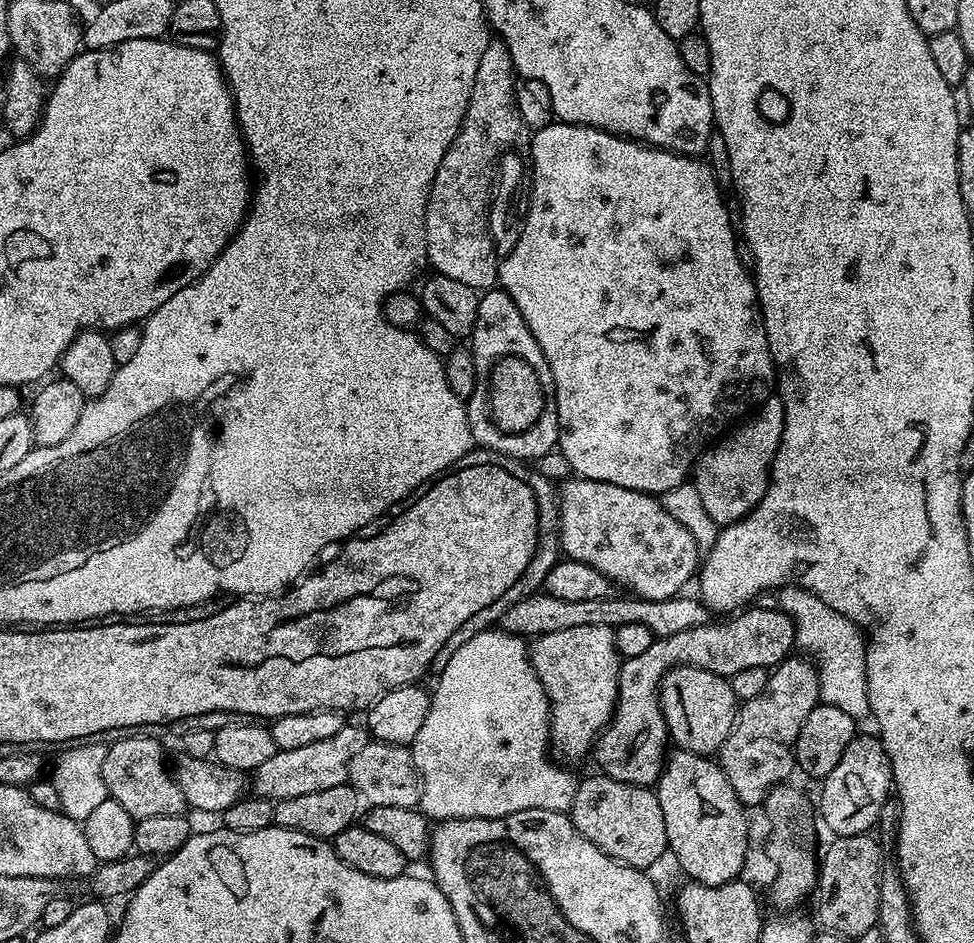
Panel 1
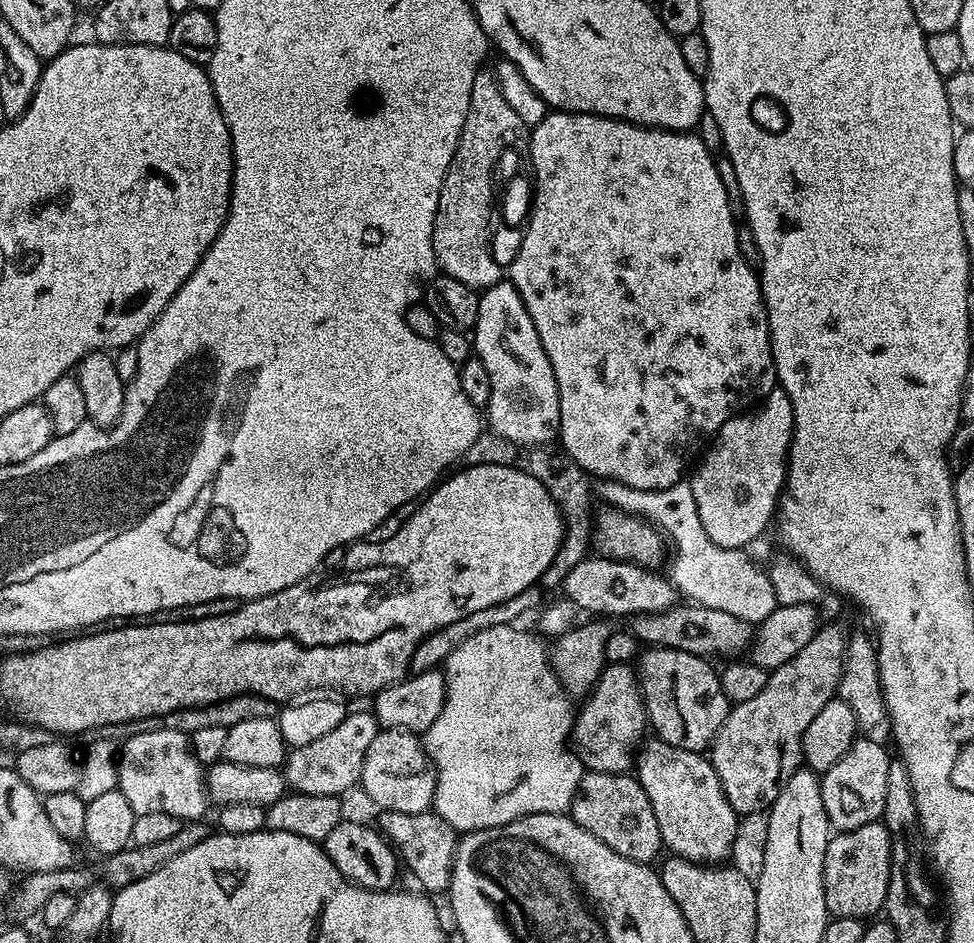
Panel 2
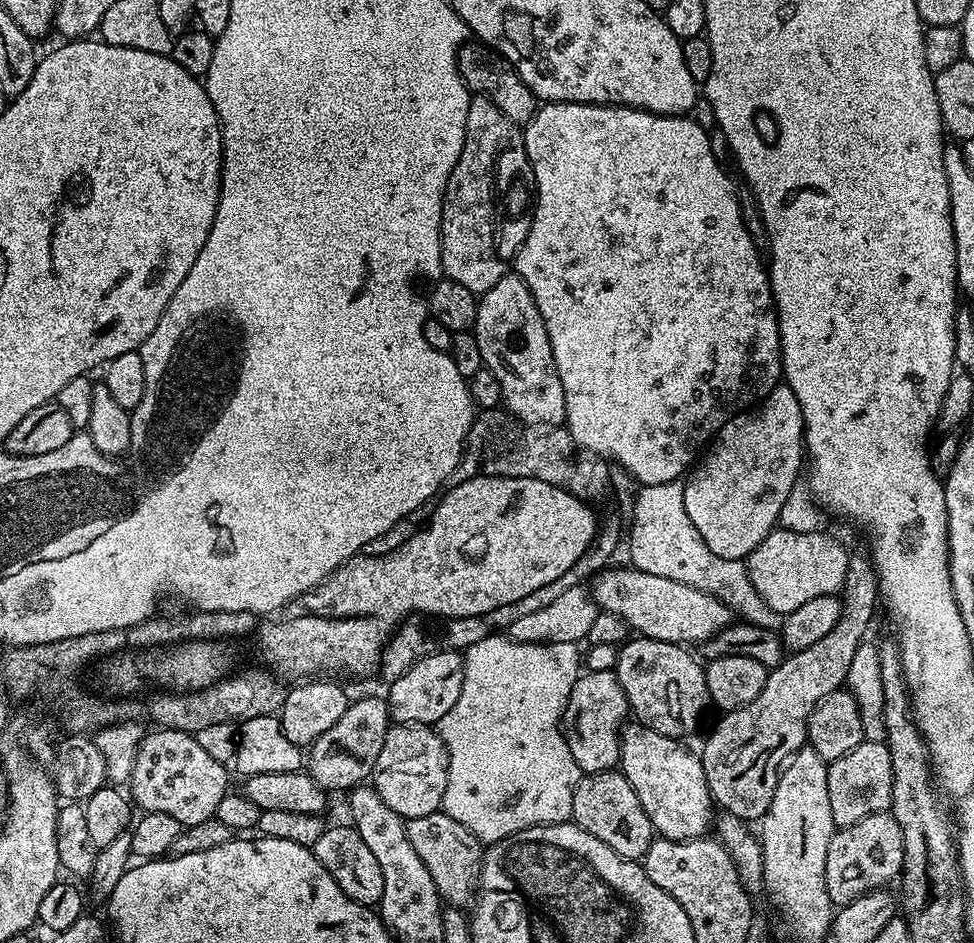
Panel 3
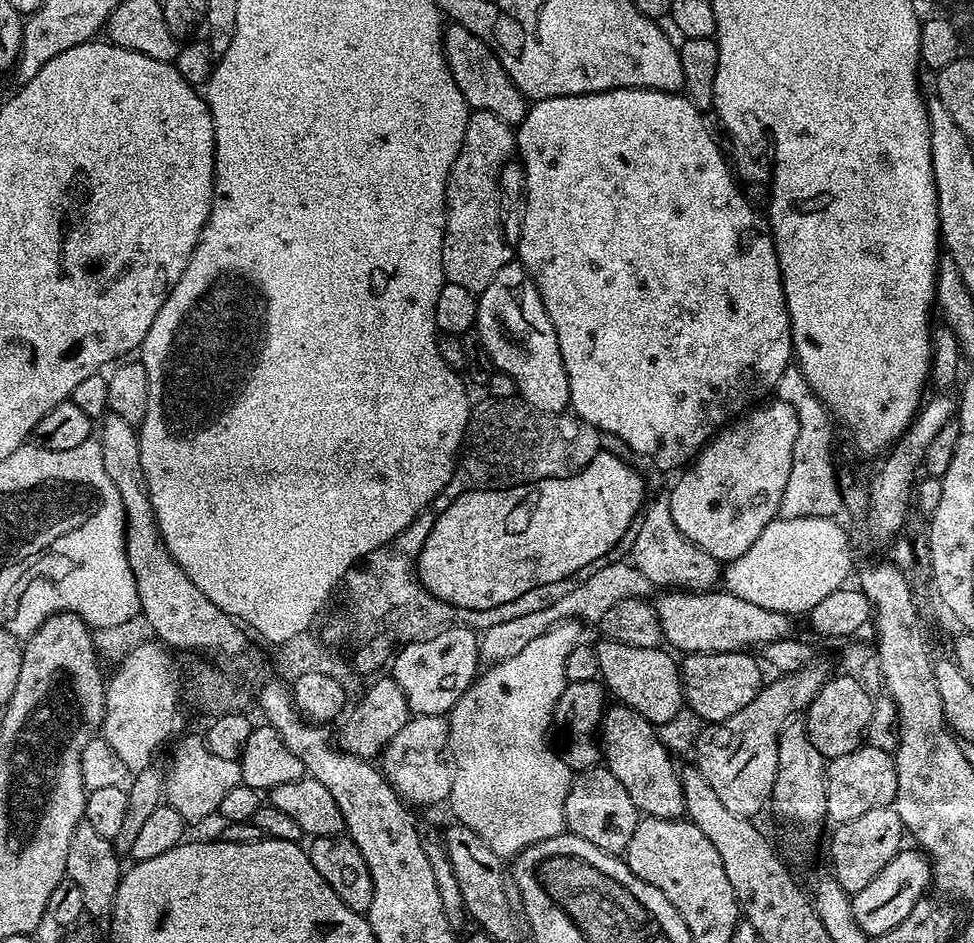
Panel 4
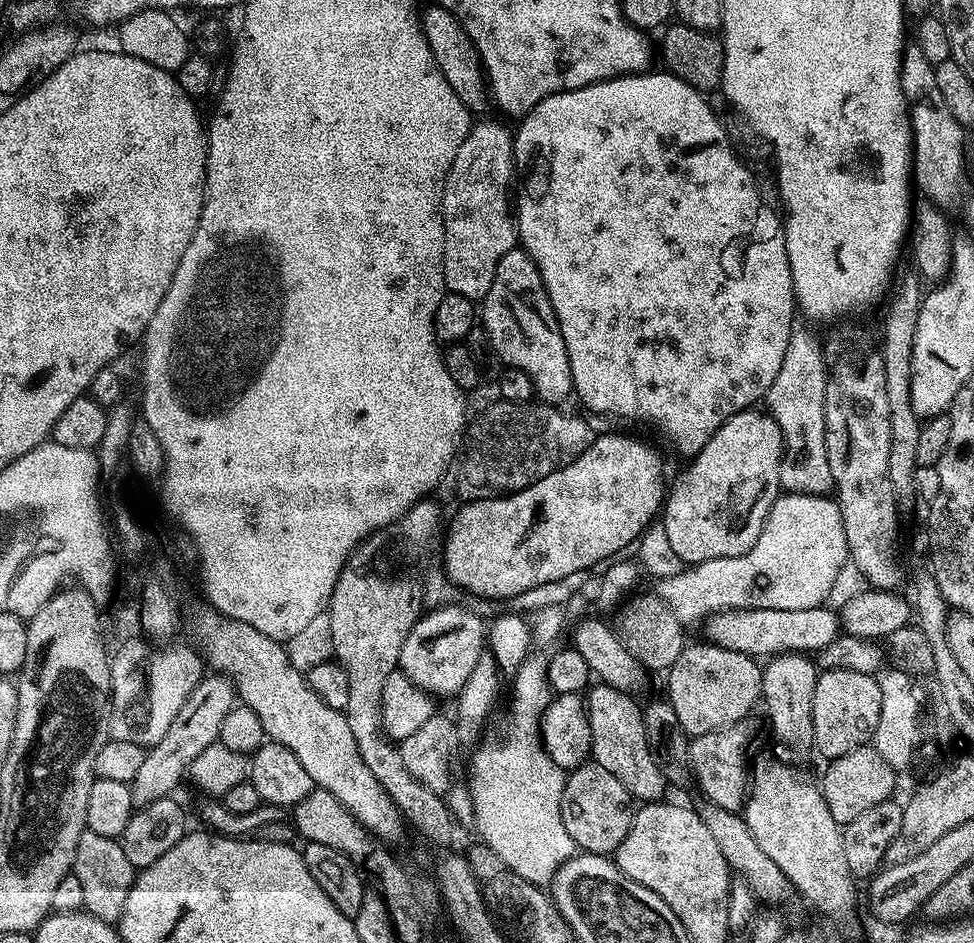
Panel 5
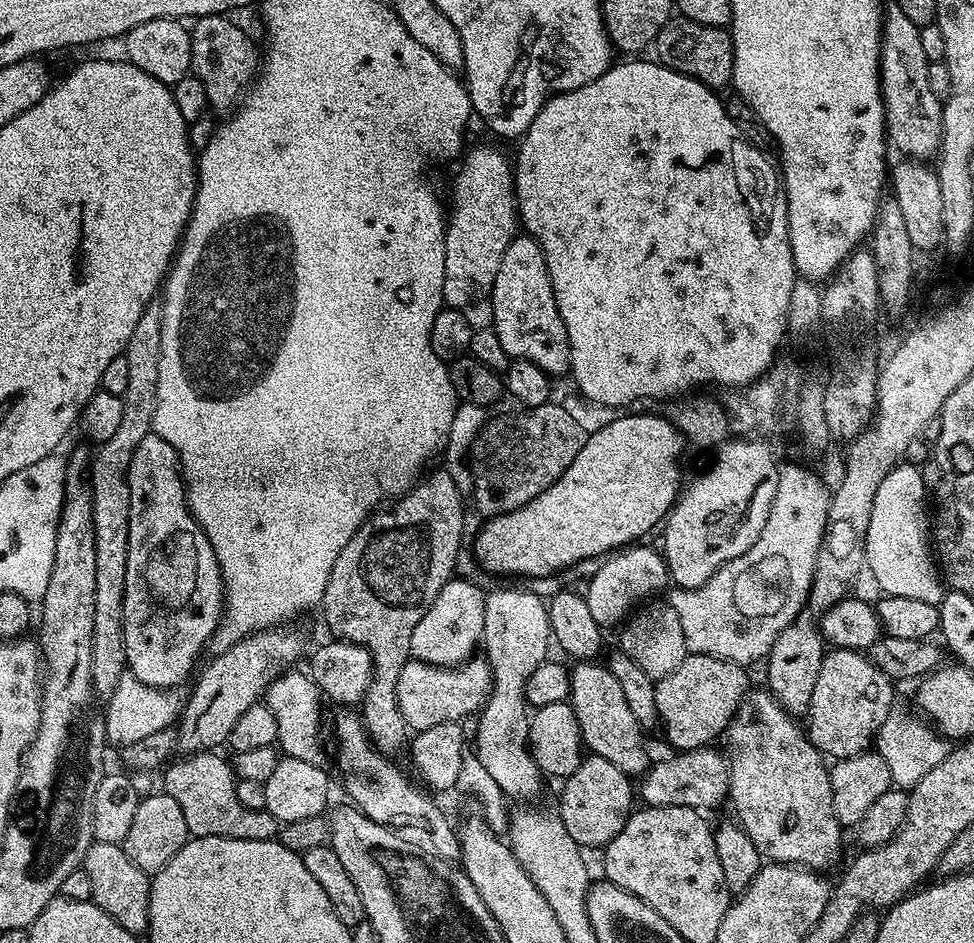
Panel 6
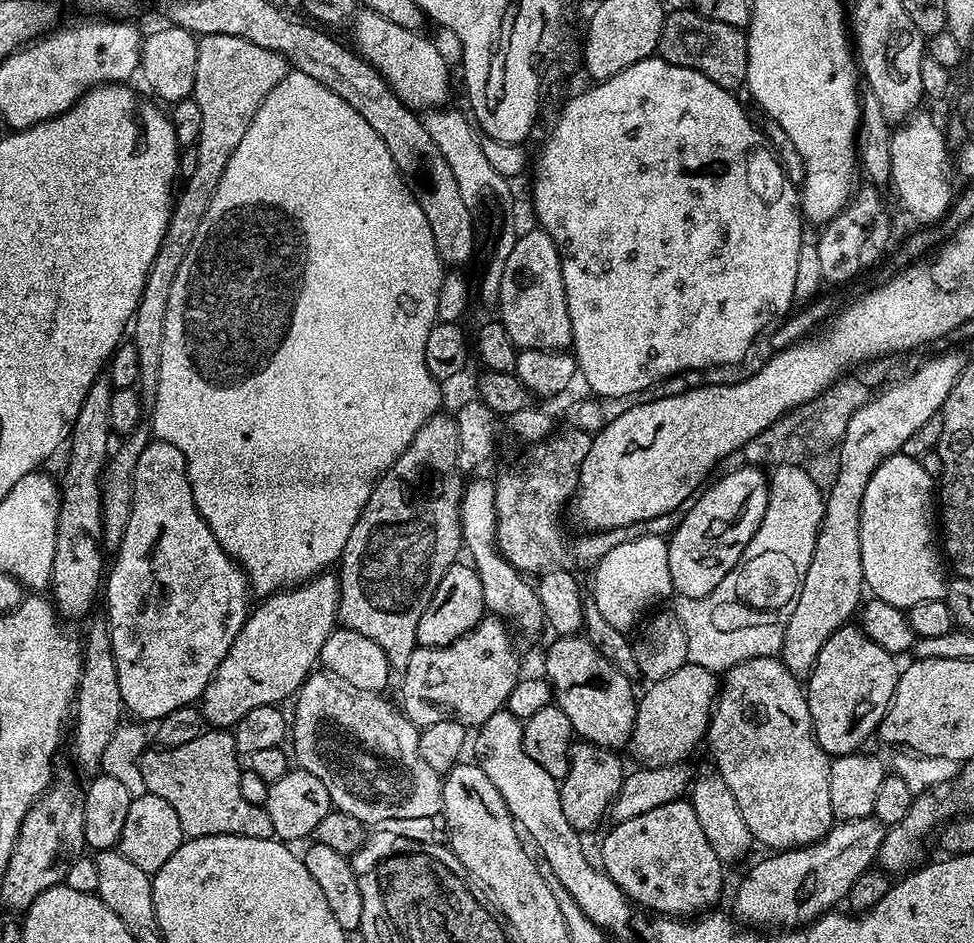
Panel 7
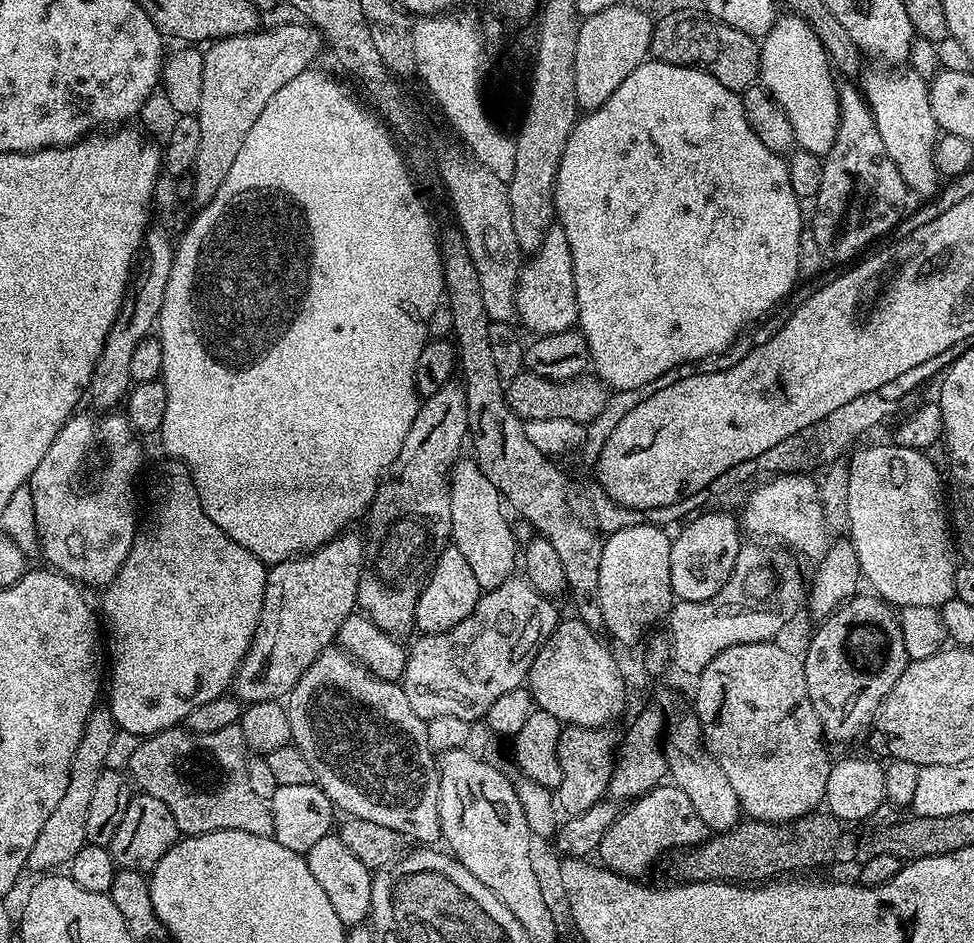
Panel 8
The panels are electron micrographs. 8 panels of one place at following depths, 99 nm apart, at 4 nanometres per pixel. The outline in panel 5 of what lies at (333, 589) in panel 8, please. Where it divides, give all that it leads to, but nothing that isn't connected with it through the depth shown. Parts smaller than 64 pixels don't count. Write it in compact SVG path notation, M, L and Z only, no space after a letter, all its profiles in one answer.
M208 674L208 677L197 683L196 688L178 710L178 718L166 730L162 742L151 745L144 756L144 762L138 774L134 774L131 782L132 802L136 808L144 808L150 802L158 802L162 798L172 796L179 786L180 779L189 775L193 762L206 750L206 746L217 743L220 739L222 722L226 714L237 703L236 689L229 677L223 674Z

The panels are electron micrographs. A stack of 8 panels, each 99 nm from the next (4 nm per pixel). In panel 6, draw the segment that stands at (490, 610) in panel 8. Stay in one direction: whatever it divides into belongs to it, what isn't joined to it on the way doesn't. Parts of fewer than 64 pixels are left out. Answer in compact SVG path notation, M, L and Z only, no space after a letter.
M469 658L455 668L439 668L421 660L409 659L402 666L402 674L398 674L398 706L402 710L402 718L413 733L430 730L430 726L442 726L463 721L463 716L472 717L483 708L485 700L492 692L492 671L487 659Z

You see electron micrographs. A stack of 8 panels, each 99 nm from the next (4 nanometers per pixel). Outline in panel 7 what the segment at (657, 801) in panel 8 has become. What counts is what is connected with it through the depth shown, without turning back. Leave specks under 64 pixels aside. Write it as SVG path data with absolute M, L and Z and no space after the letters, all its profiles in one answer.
M687 799L671 800L609 829L599 863L633 905L641 904L664 918L695 918L719 905L725 865L706 842L698 814Z

